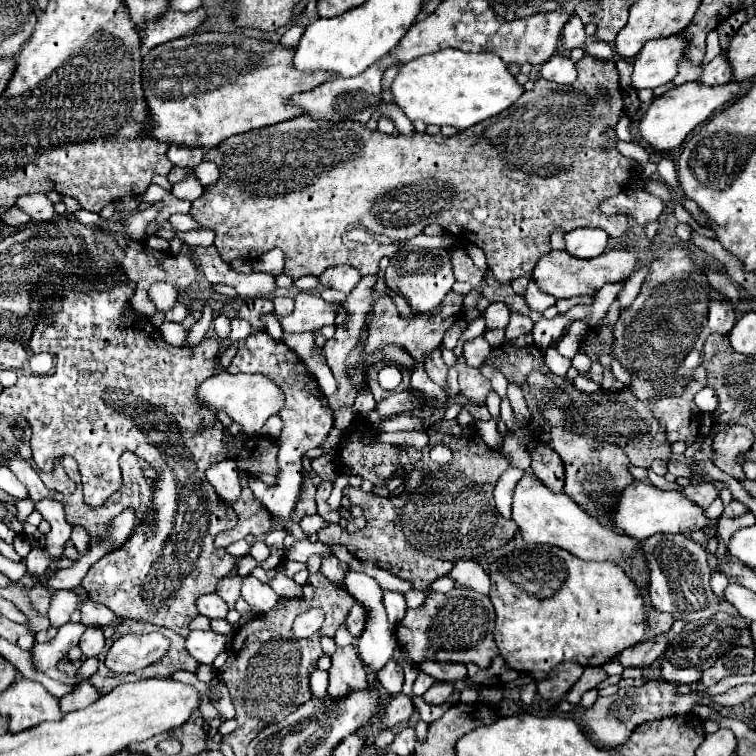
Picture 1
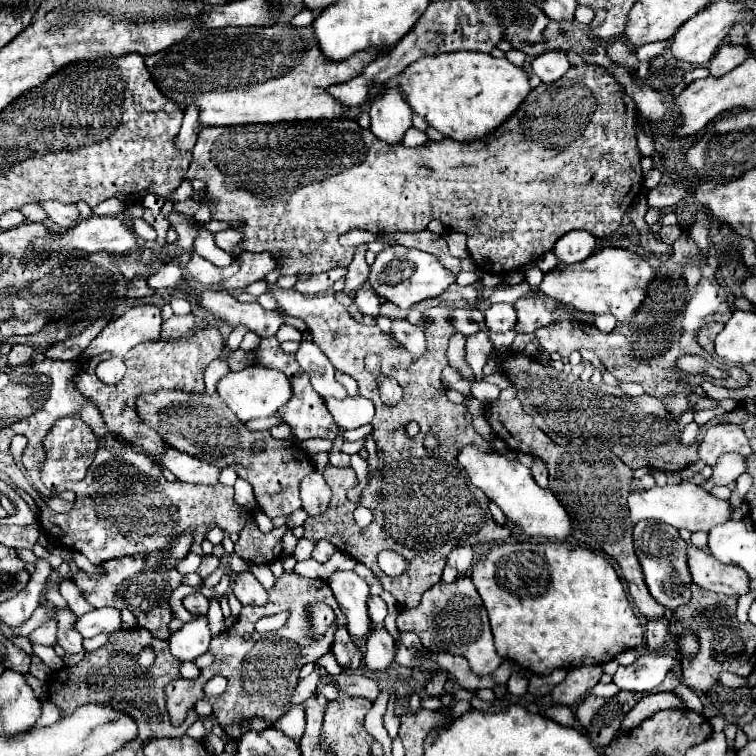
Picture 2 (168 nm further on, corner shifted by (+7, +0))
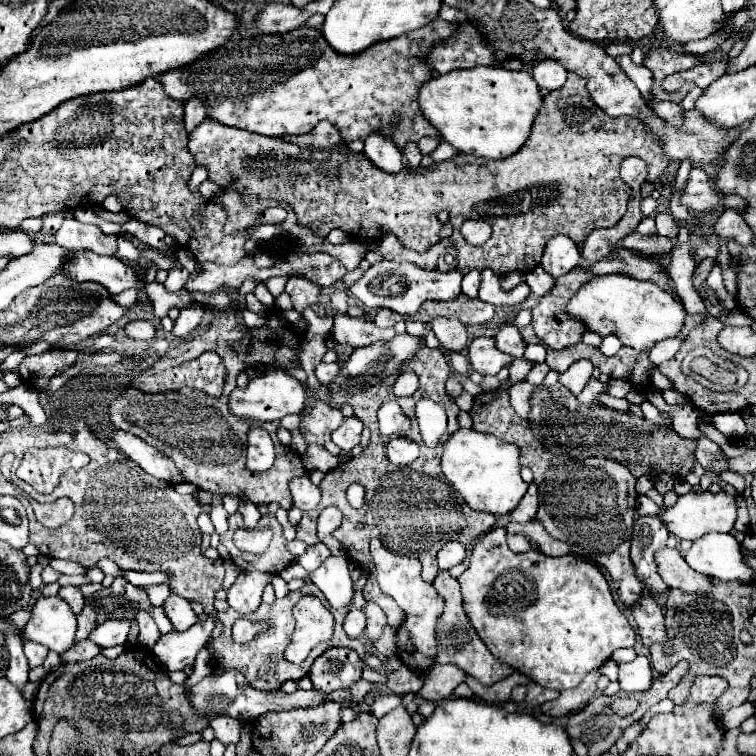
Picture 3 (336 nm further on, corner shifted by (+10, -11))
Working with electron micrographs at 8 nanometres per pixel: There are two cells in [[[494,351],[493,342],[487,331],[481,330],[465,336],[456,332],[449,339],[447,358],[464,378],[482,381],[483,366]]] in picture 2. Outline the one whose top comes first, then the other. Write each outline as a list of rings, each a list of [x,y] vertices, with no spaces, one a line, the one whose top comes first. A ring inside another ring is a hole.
[[[481,330],[466,336],[466,355],[467,363],[471,366],[474,380],[482,381],[483,366],[487,363],[488,357],[494,351],[493,342],[487,331]]]
[[[456,332],[449,339],[447,358],[449,365],[455,367],[464,378],[474,379],[471,366],[467,363],[466,355],[466,336]]]

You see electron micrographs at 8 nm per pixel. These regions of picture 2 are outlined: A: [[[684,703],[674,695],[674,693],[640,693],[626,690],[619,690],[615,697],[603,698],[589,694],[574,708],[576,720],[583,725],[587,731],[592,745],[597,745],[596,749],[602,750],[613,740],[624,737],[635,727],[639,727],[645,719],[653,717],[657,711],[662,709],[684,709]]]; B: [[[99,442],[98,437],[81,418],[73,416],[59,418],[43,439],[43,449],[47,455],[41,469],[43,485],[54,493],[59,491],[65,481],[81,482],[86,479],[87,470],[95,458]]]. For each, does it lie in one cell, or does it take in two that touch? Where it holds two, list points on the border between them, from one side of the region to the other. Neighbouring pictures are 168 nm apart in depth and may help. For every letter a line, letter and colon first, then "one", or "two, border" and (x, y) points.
A: two, border (646, 695), (623, 716), (621, 726), (617, 730), (614, 739)
B: one

